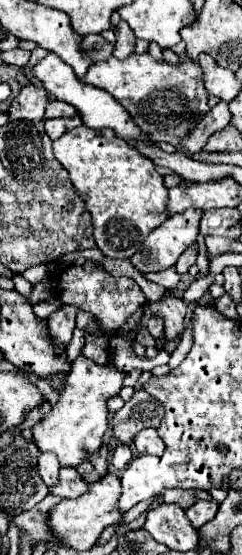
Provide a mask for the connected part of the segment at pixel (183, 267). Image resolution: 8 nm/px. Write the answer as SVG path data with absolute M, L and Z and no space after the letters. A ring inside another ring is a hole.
M195 246L187 248L187 250L179 256L179 260L177 260L177 264L175 264L175 270L177 270L179 274L185 274L185 272L195 264L195 258L197 258L197 248L195 248Z

